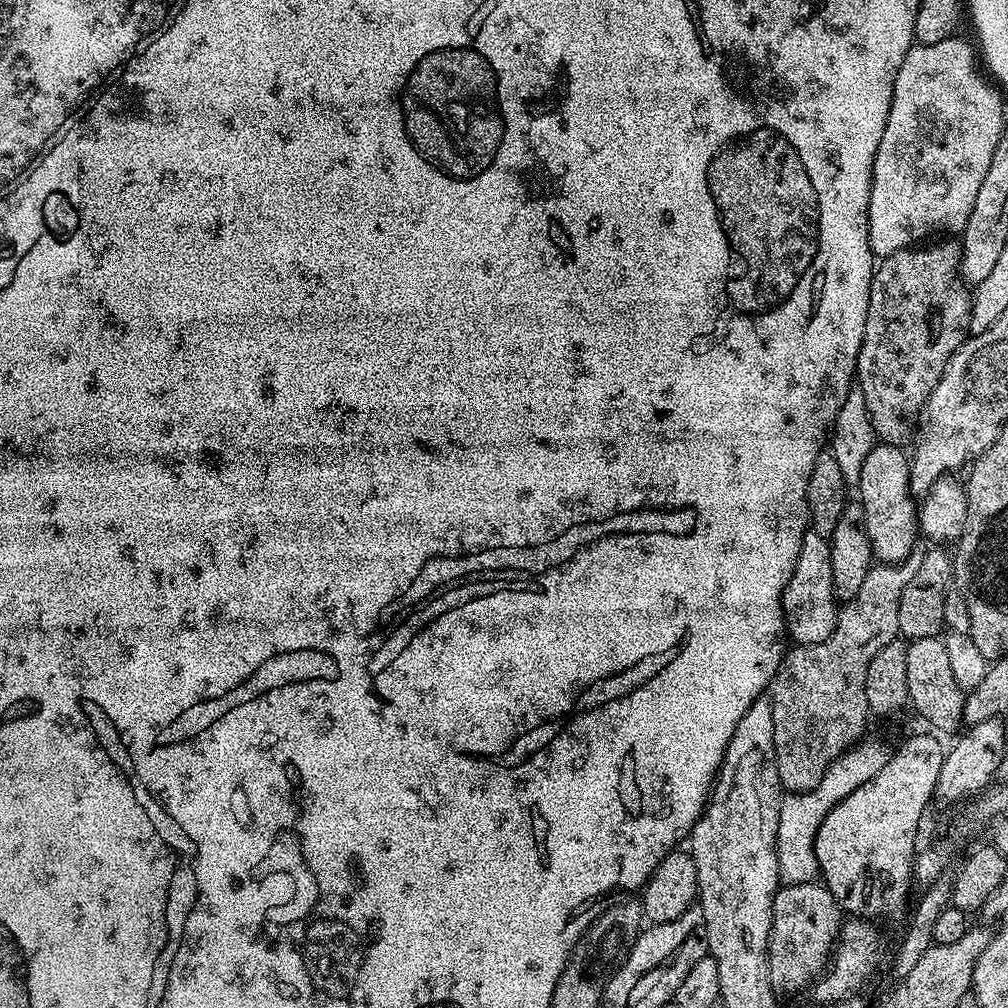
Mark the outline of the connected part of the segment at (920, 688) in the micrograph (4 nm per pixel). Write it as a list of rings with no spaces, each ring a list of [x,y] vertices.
[[[941,637],[920,638],[908,644],[906,656],[906,680],[909,703],[934,728],[945,734],[957,731],[963,723],[965,689],[958,686]]]

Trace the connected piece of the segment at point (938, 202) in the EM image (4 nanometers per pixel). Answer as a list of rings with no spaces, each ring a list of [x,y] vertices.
[[[954,35],[933,44],[917,43],[908,51],[898,70],[898,78],[894,82],[890,114],[886,118],[886,130],[882,130],[882,142],[878,142],[878,150],[872,167],[872,189],[868,199],[868,241],[872,247],[873,257],[883,258],[903,248],[919,245],[932,238],[927,238],[927,236],[932,236],[935,232],[944,232],[940,234],[959,233],[970,218],[970,210],[974,210],[974,201],[978,198],[978,189],[982,186],[982,178],[986,178],[986,170],[990,170],[990,158],[994,158],[994,150],[1000,145],[1001,139],[1005,135],[1004,100],[1000,97],[1001,89],[987,75],[982,74],[982,64],[978,59],[977,49],[972,44],[970,46],[966,41],[960,39],[959,35]]]

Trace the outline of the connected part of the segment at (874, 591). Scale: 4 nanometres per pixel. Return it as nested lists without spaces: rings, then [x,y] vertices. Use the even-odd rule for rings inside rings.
[[[913,550],[906,559],[899,564],[873,563],[871,570],[862,581],[862,587],[854,598],[843,601],[836,614],[834,634],[826,638],[826,642],[817,644],[796,644],[789,647],[784,654],[784,661],[776,672],[770,685],[770,699],[772,702],[772,717],[774,718],[774,754],[778,766],[780,782],[786,782],[786,790],[795,794],[805,792],[818,782],[822,782],[822,770],[814,770],[810,760],[814,760],[830,742],[832,746],[840,746],[842,742],[855,745],[865,735],[864,727],[870,721],[868,703],[866,702],[866,670],[870,662],[874,662],[874,654],[882,650],[882,646],[890,646],[900,636],[898,626],[898,602],[902,598],[902,590],[918,566],[922,566],[924,552]]]

